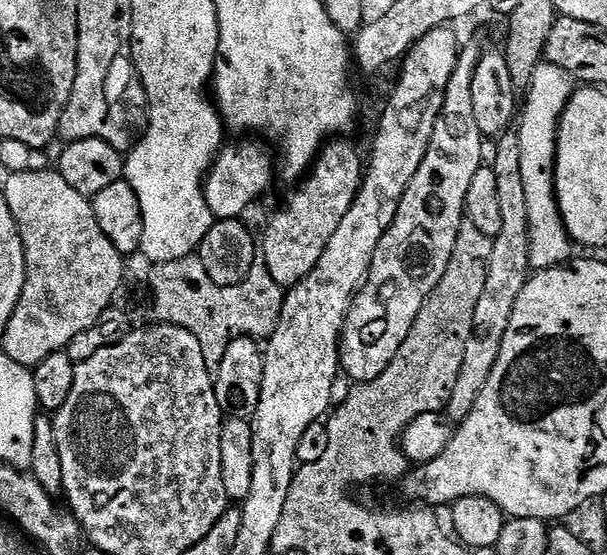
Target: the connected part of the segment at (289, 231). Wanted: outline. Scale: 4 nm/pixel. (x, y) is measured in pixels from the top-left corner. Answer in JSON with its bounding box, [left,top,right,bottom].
[261,138,363,287]

